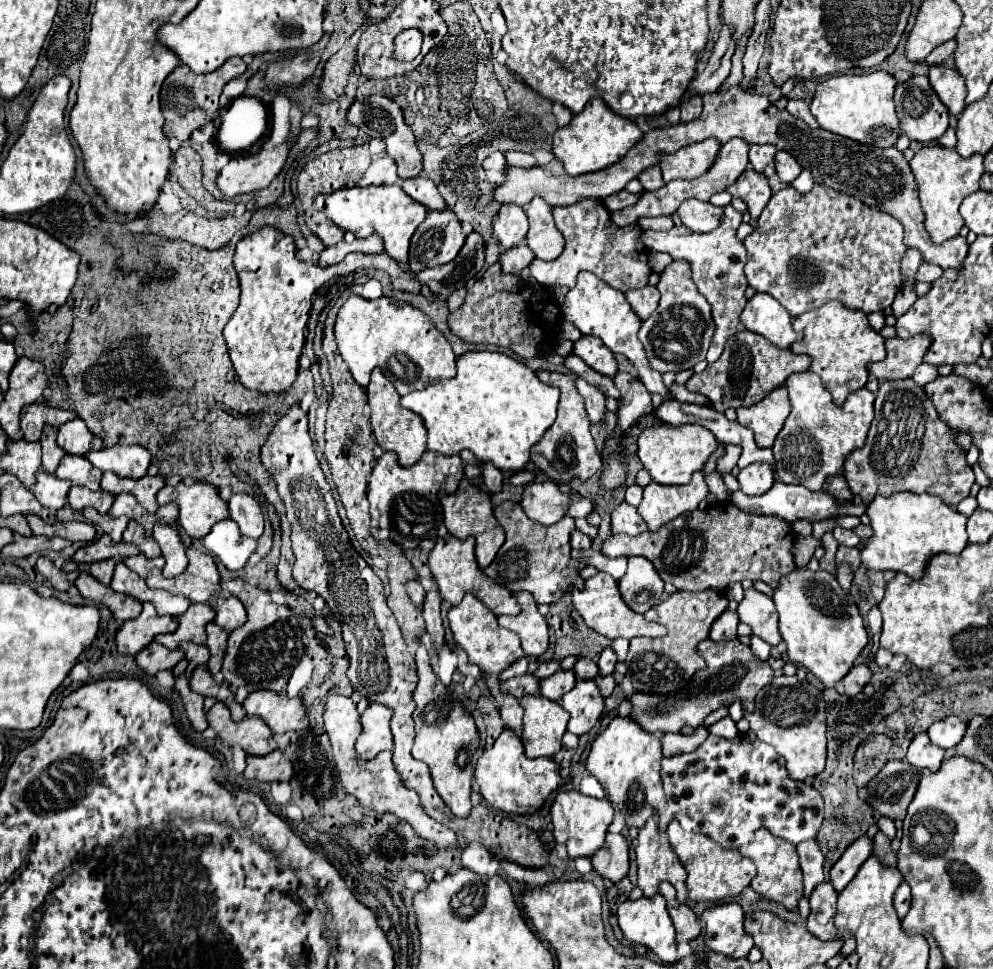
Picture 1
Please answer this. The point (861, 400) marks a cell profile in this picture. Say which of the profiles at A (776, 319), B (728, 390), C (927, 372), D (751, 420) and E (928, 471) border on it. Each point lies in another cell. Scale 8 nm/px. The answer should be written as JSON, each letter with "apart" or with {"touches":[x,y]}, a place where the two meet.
{"A":"apart","B":{"touches":[793,373]},"C":"apart","D":{"touches":[787,415]},"E":{"touches":[866,434]}}

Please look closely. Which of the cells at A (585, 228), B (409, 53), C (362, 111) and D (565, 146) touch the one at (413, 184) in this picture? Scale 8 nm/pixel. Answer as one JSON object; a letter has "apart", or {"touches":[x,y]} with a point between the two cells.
{"A":"apart","B":"apart","C":{"touches":[411,177]},"D":"apart"}

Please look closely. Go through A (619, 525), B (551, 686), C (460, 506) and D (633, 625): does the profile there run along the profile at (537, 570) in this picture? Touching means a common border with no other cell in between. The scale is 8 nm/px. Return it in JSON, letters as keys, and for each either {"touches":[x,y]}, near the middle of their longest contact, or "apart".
{"A":"apart","B":"apart","C":{"touches":[504,537]},"D":{"touches":[576,586]}}

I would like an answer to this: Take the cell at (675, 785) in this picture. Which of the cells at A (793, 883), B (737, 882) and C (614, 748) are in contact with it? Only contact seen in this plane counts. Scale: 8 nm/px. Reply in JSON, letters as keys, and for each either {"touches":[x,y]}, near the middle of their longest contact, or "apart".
{"A":{"touches":[771,834]},"B":{"touches":[703,834]},"C":{"touches":[663,790]}}

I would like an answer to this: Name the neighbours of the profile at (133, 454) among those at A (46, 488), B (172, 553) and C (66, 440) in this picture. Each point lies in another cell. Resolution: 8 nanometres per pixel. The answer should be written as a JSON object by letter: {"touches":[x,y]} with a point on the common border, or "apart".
{"A":"apart","B":"apart","C":{"touches":[92,450]}}

